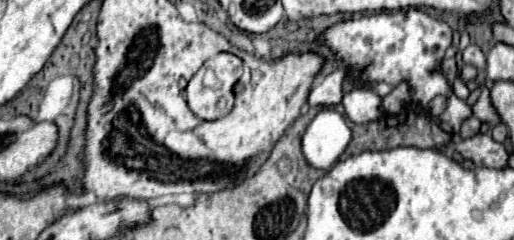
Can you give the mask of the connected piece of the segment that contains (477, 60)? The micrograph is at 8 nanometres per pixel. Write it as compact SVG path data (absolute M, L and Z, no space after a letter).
M468 45L462 51L462 59L464 59L464 63L470 63L470 65L474 65L478 69L484 69L484 65L486 65L486 57L480 51L480 47L476 47L476 45Z

